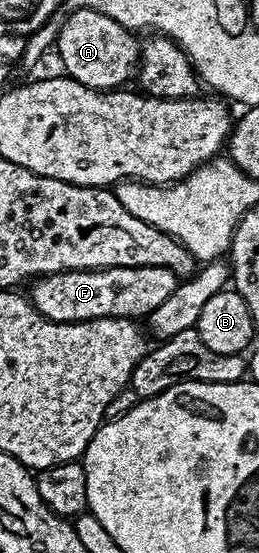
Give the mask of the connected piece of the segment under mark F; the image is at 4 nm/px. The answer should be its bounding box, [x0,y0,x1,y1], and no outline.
[30,267,178,321]

